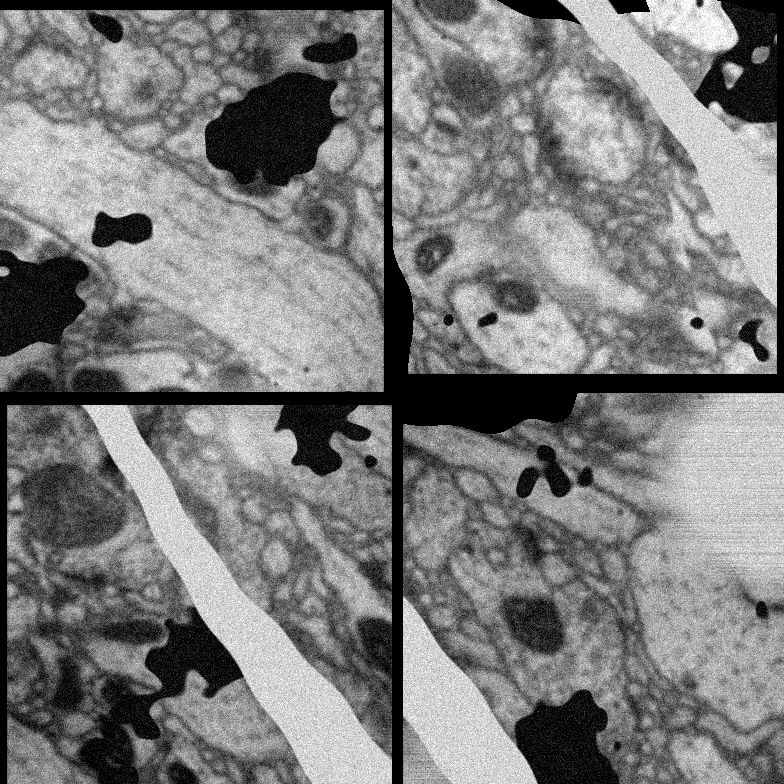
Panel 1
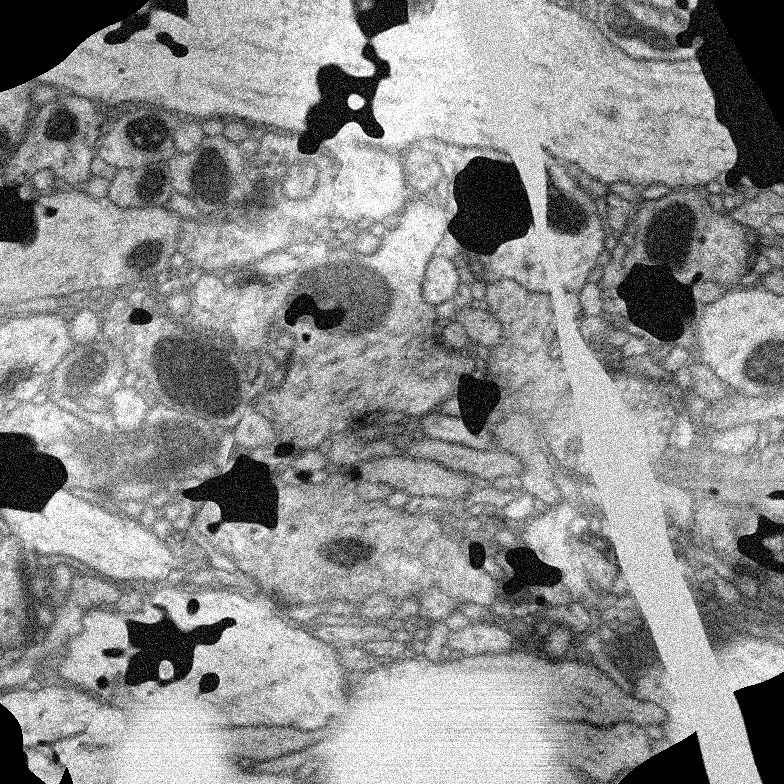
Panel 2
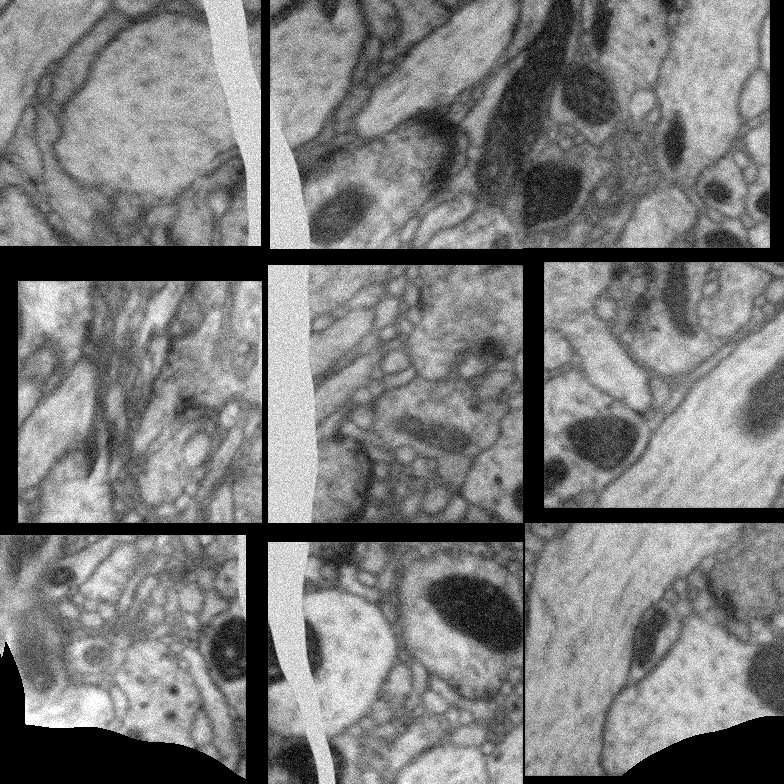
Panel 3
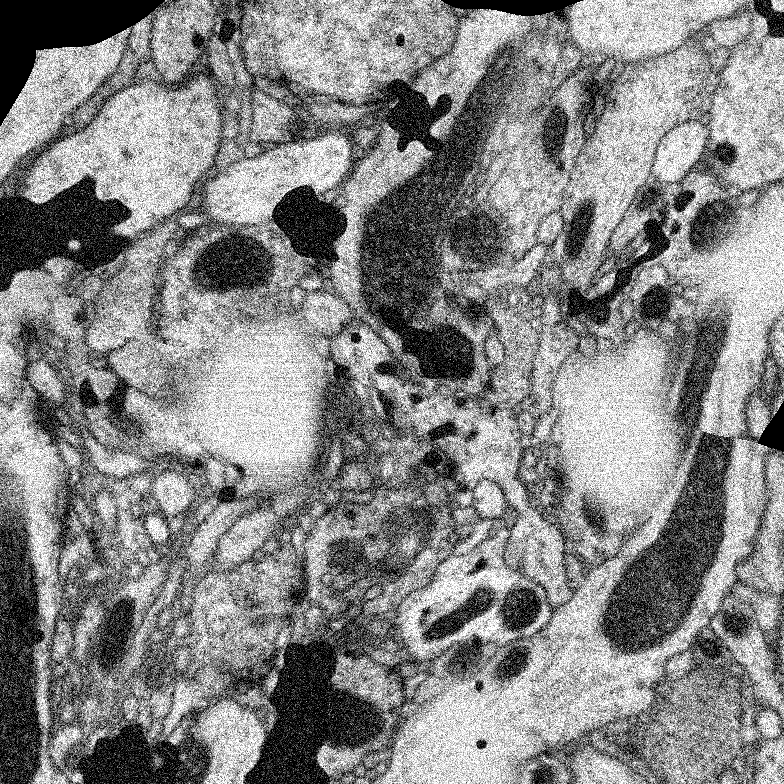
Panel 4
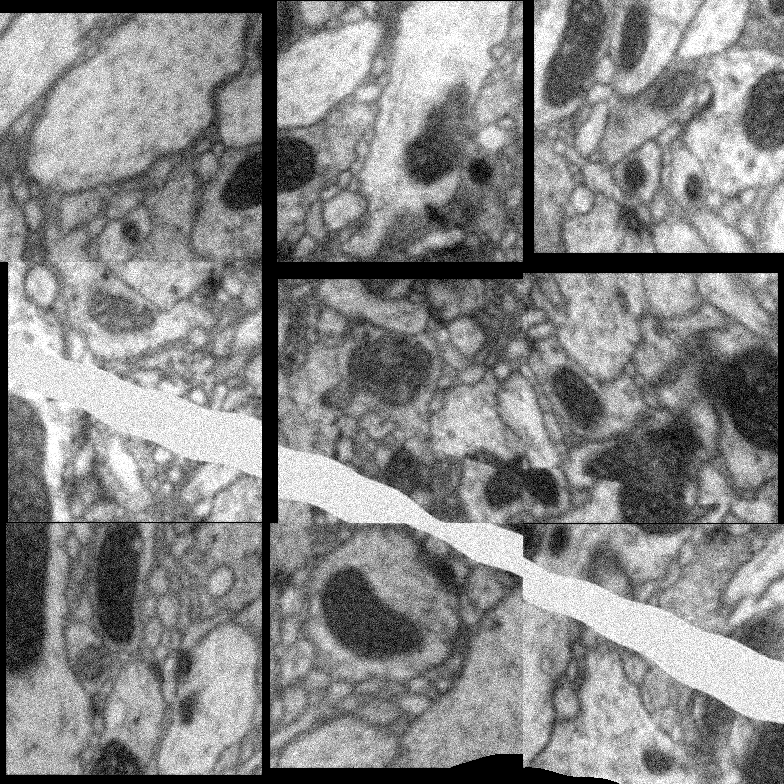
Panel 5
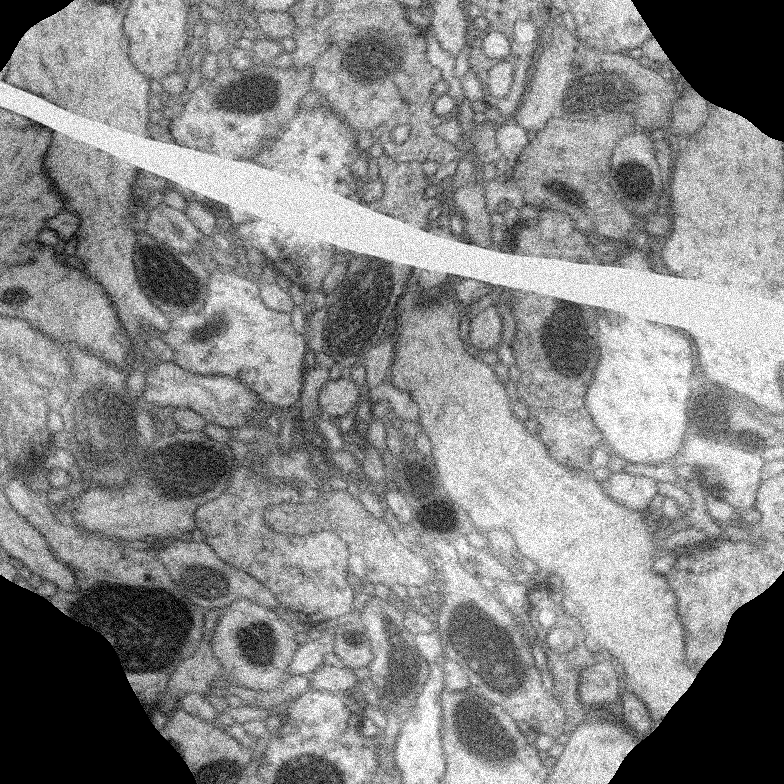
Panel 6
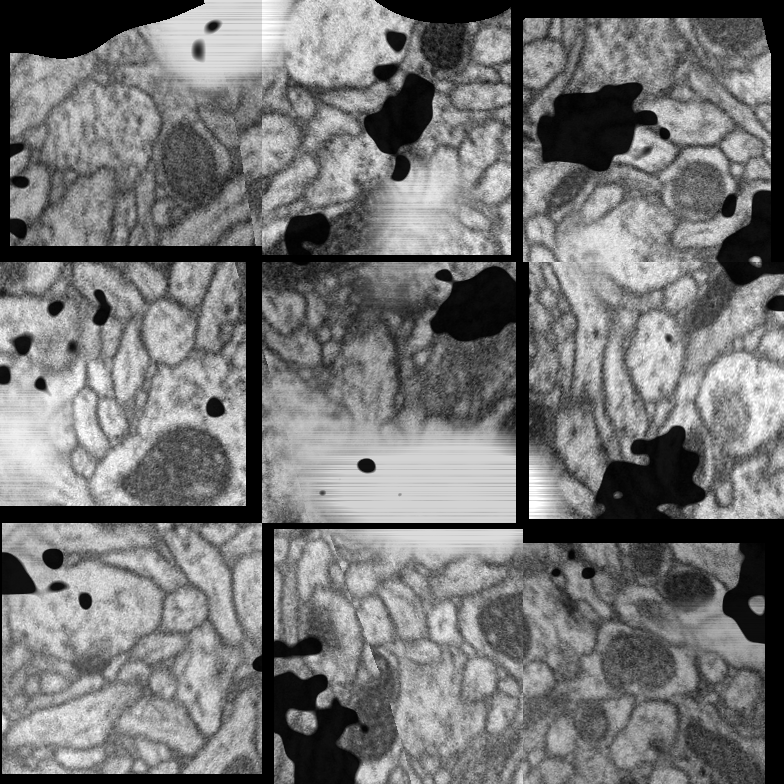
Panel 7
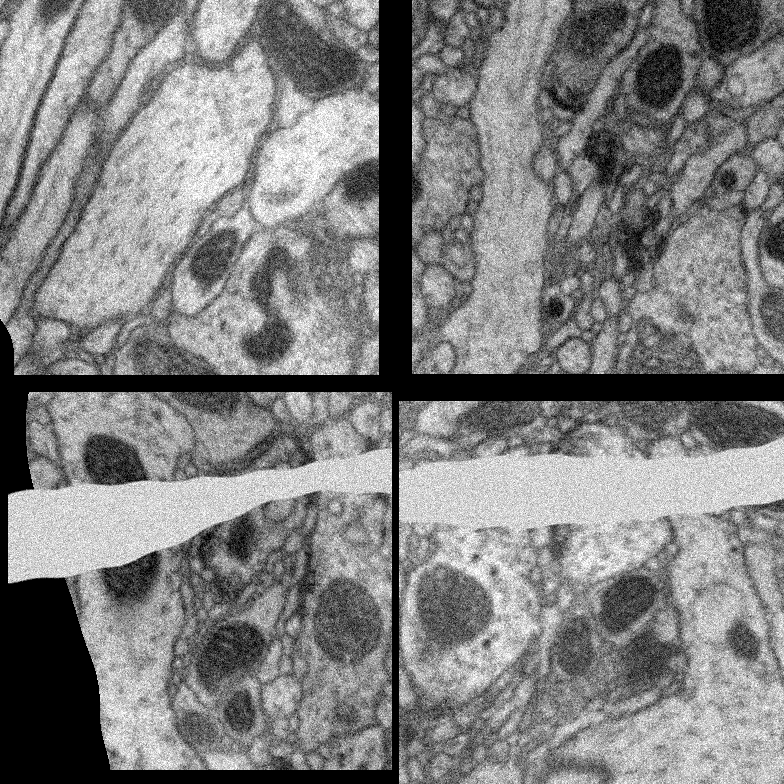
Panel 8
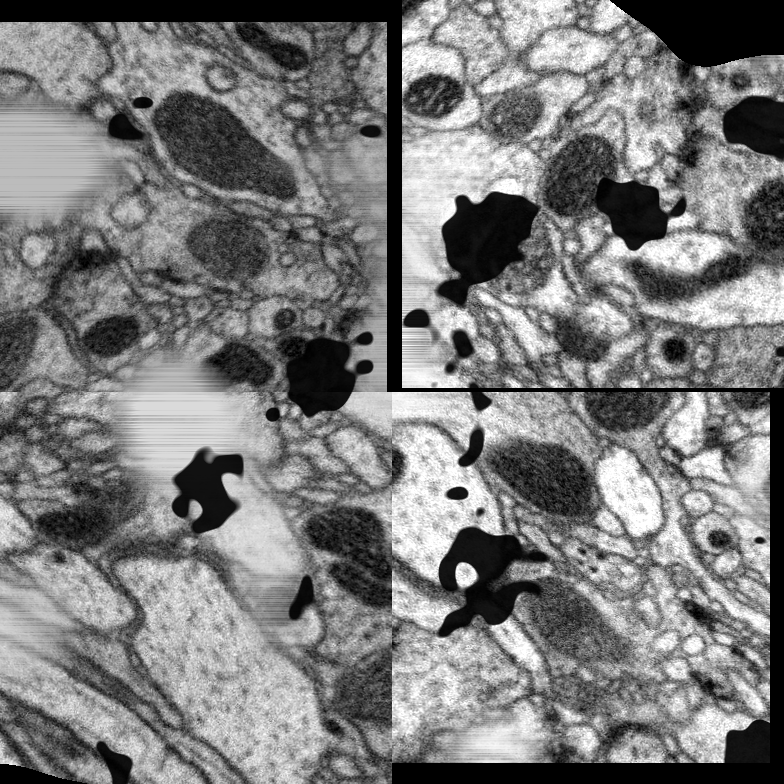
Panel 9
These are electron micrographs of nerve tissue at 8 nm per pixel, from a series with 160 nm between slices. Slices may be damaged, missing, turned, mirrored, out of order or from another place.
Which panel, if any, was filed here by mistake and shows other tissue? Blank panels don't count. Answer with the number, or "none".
7

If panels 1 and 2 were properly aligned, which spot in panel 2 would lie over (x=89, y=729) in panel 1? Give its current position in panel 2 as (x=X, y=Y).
(x=179, y=151)

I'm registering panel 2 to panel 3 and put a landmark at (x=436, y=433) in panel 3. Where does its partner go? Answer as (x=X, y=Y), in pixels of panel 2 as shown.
(x=525, y=340)

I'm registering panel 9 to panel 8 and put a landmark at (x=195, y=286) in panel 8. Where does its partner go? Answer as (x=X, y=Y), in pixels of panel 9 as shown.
(x=310, y=628)

